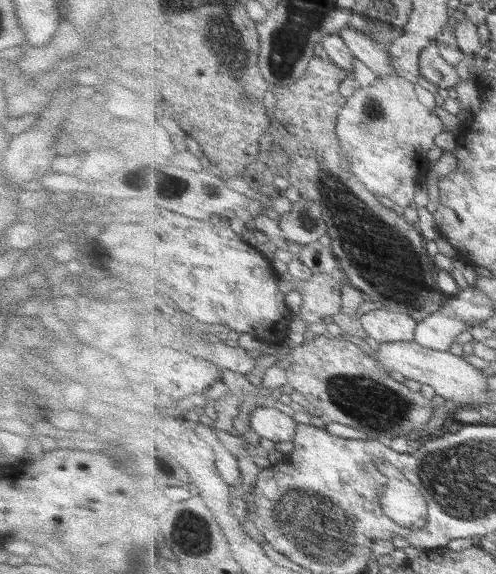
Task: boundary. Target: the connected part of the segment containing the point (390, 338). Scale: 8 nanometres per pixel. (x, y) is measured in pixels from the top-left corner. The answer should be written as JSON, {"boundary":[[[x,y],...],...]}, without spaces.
{"boundary":[[[389,308],[375,309],[362,316],[362,324],[368,335],[378,343],[414,342],[419,321],[410,313],[391,311]]]}

